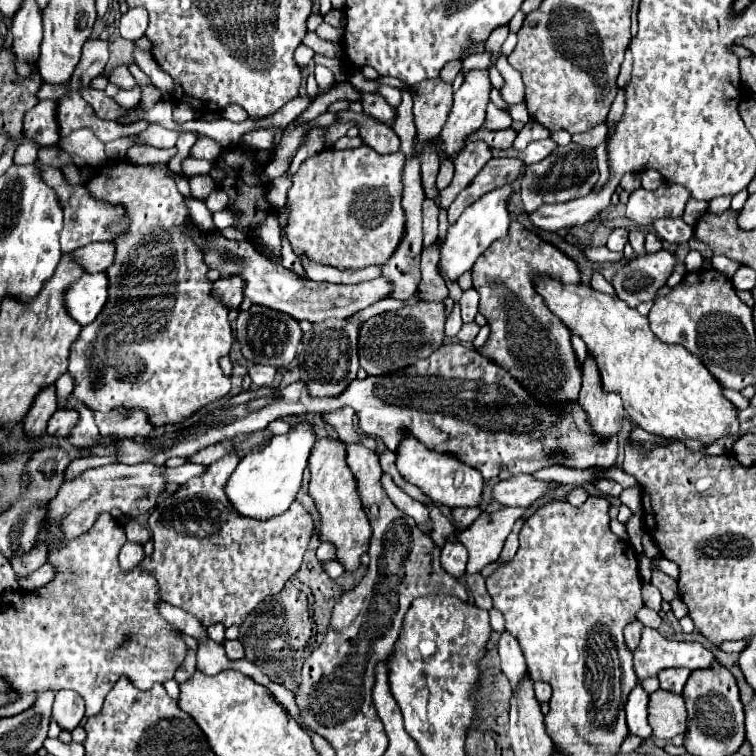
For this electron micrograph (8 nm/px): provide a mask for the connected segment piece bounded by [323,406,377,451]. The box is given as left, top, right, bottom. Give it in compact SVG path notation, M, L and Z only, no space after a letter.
M345 406L343 409L335 411L335 413L323 413L323 419L337 429L341 441L357 443L357 445L367 447L369 451L377 451L377 439L375 439L375 437L361 435L361 433L357 433L357 431L353 429L354 414L355 412L351 407Z

